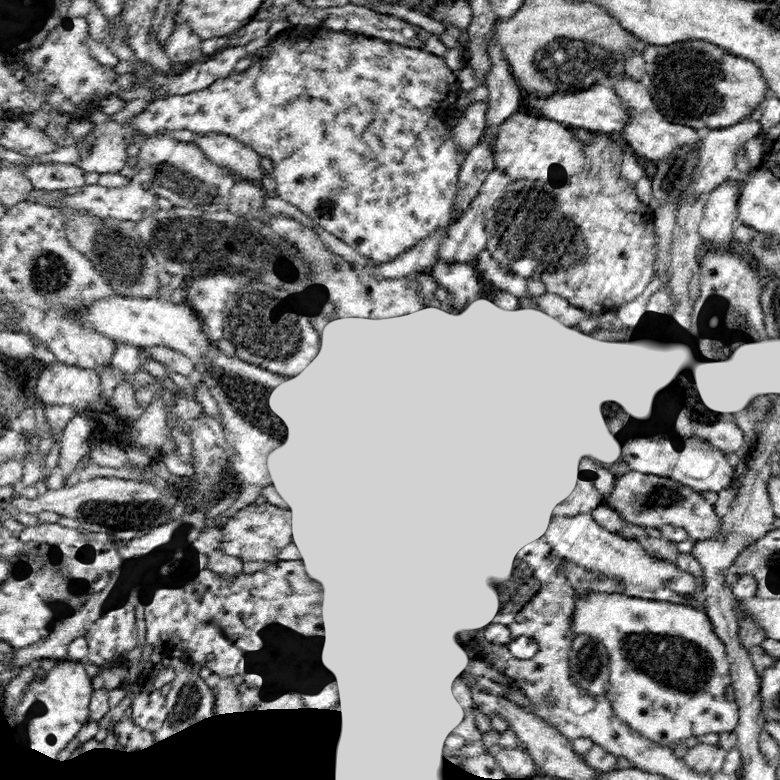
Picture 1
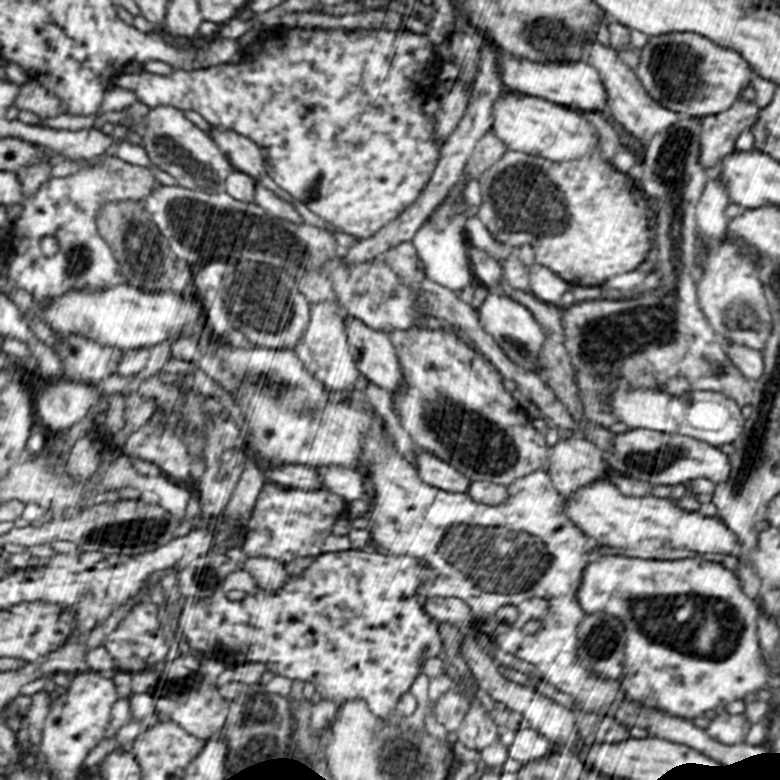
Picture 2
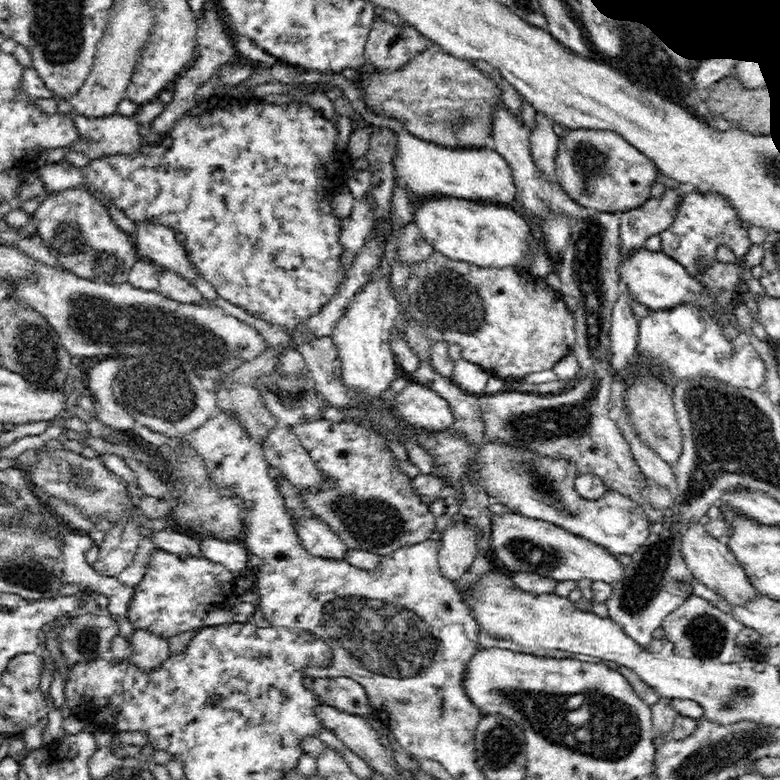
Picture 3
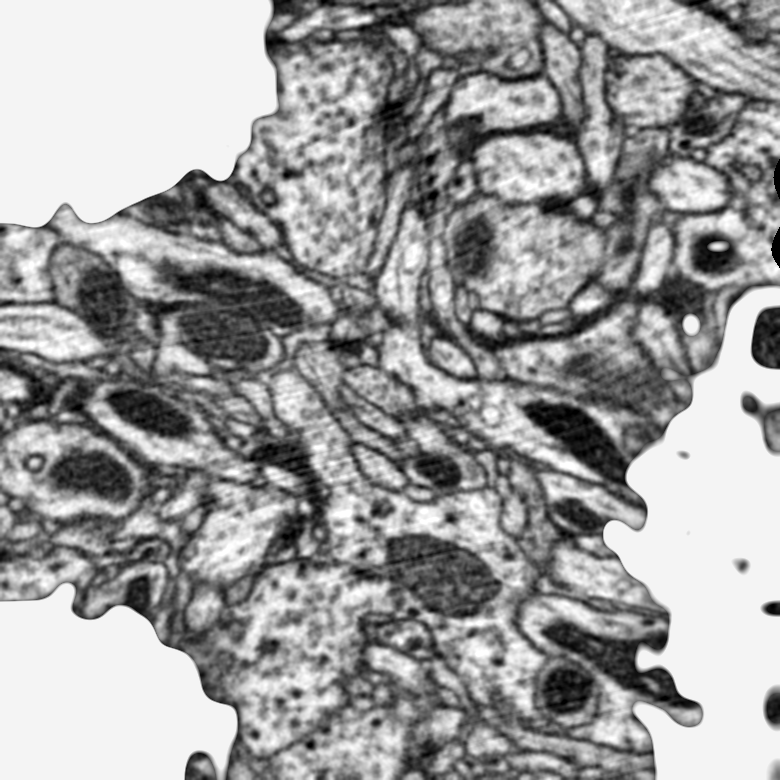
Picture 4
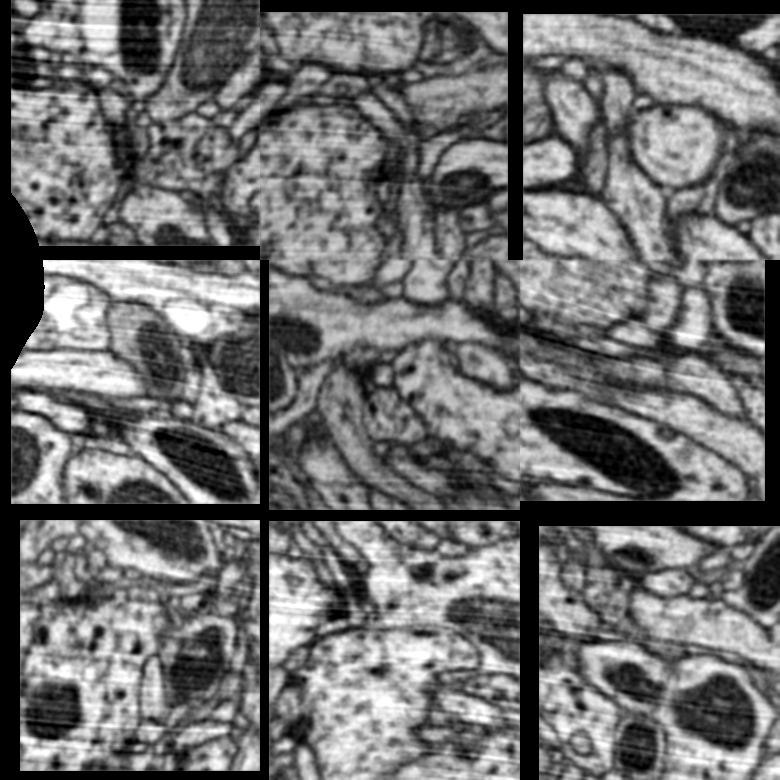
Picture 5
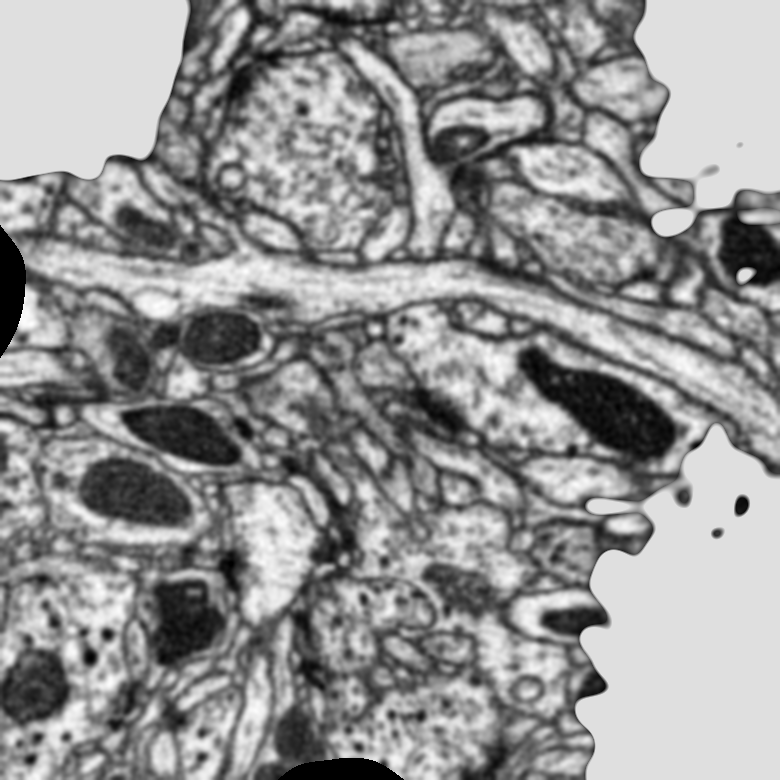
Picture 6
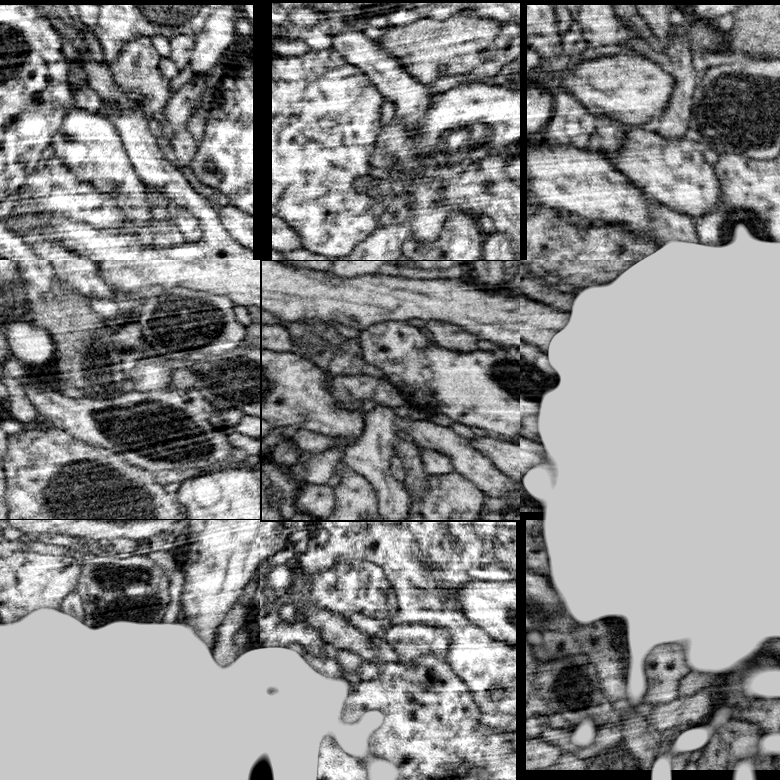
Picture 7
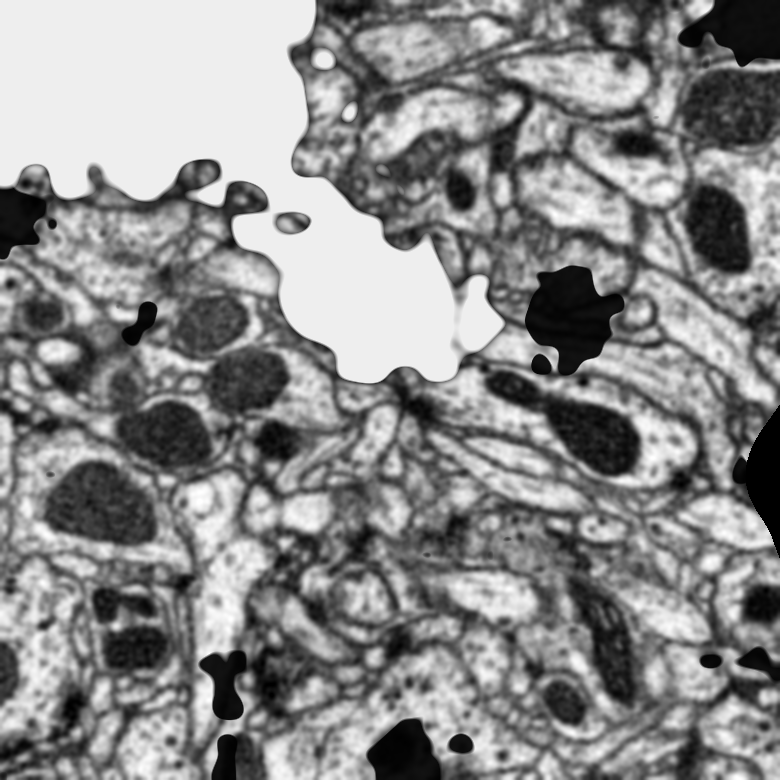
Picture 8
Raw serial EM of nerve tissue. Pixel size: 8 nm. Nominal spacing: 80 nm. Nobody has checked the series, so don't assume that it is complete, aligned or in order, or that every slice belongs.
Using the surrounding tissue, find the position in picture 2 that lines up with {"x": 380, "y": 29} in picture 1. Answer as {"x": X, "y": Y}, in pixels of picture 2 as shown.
{"x": 359, "y": 24}

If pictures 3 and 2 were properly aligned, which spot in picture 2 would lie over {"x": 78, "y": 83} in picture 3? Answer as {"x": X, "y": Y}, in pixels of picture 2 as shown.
{"x": 157, "y": 0}

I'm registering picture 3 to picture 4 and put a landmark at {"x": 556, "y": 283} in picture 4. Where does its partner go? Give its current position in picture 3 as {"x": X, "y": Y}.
{"x": 536, "y": 347}

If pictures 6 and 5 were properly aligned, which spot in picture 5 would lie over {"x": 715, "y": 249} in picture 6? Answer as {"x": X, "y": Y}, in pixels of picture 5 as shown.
{"x": 714, "y": 296}

